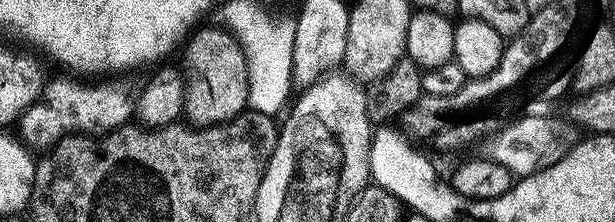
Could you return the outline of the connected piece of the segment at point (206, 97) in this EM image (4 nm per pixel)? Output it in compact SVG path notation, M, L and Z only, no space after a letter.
M200 29L187 41L189 65L193 68L193 75L189 75L187 79L185 113L190 117L188 120L197 127L222 125L246 112L249 104L249 64L241 42L228 29Z

